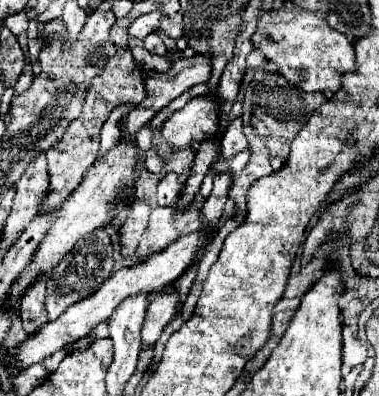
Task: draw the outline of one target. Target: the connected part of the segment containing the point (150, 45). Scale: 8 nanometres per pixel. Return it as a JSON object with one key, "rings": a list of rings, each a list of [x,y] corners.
{"rings":[[[151,33],[151,35],[147,35],[143,41],[145,41],[145,49],[147,49],[149,53],[155,53],[155,55],[165,55],[165,53],[167,53],[165,43],[161,41],[159,35]]]}

